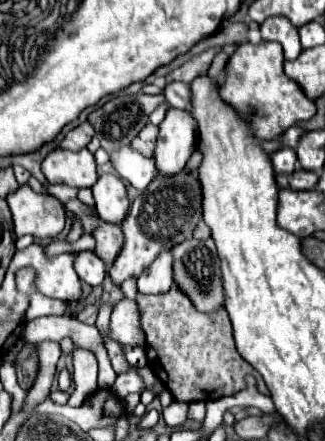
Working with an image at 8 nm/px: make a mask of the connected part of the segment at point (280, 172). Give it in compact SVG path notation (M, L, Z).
M283 147L275 153L271 153L271 163L273 163L273 171L275 171L275 181L279 187L289 187L289 177L295 171L295 163L297 163L297 153L289 147Z

